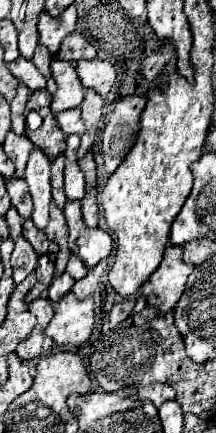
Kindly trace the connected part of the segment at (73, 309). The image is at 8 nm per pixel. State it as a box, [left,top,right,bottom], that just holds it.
[45,292,93,346]

